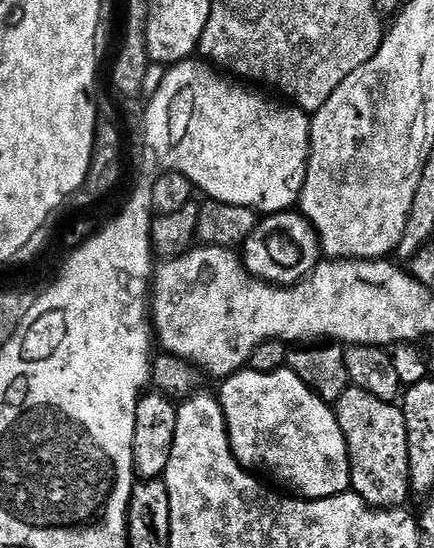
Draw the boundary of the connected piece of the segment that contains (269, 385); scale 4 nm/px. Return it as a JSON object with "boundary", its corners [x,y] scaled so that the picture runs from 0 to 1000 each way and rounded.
{"boundary":[[[565,672],[514,692],[505,704],[502,724],[525,776],[525,801],[539,832],[565,858],[611,874],[629,872],[618,876],[638,889],[657,887],[645,891],[705,911],[758,909],[811,894],[802,812],[774,765],[774,750],[758,735],[744,734],[677,677],[647,672],[599,679]]]}

